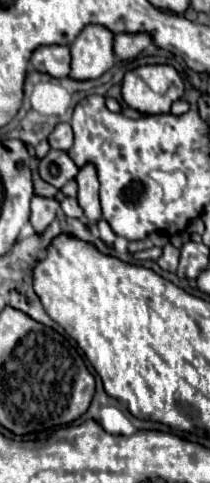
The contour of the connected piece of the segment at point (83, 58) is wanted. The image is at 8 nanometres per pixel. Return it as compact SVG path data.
M87 25L71 43L71 77L97 79L115 63L113 33L103 25Z

